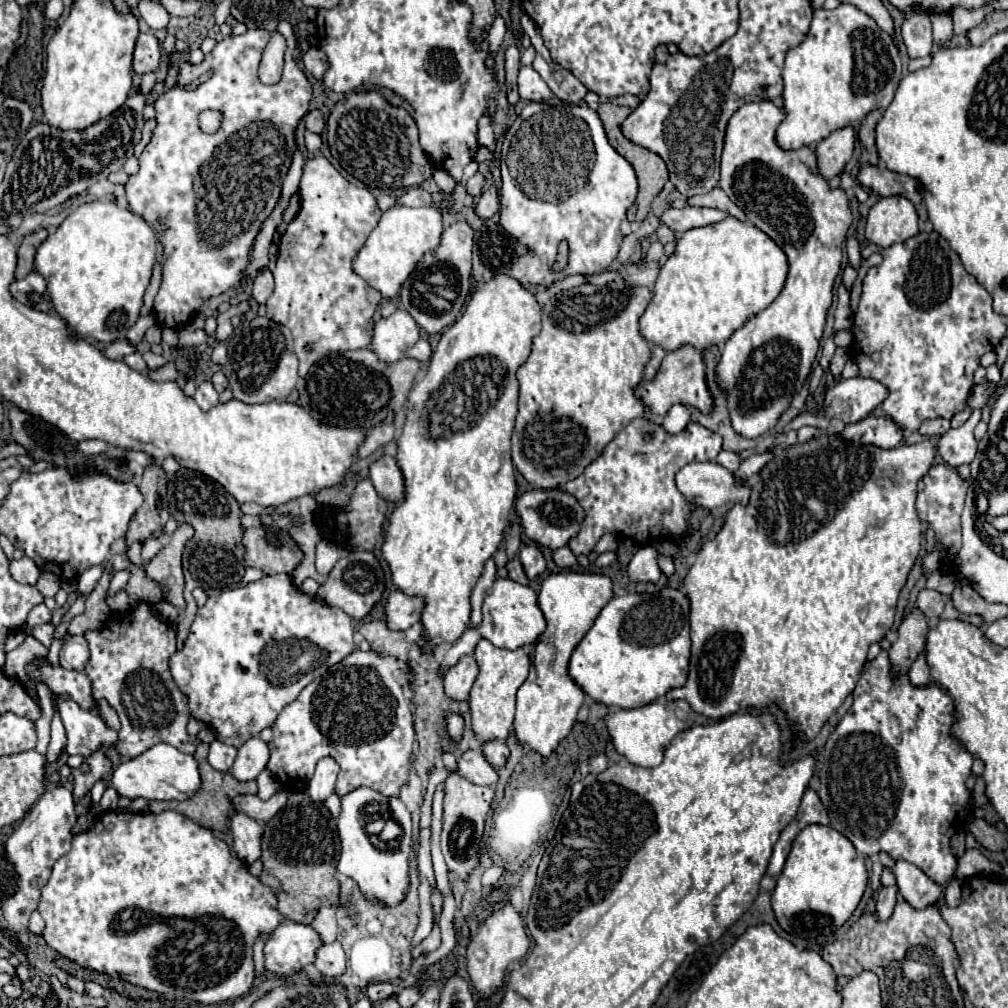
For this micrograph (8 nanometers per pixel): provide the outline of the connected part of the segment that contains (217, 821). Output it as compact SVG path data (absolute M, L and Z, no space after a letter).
M200 742L196 752L194 752L194 758L198 762L198 770L200 770L200 776L202 776L202 788L198 788L198 792L190 798L190 800L184 800L184 802L176 802L176 800L168 800L168 802L158 802L158 800L152 800L150 802L150 812L164 812L164 810L176 810L176 812L182 812L186 818L194 820L196 824L202 824L204 828L216 828L216 830L226 830L226 816L232 812L232 804L230 804L230 798L234 798L236 794L256 794L258 788L256 788L256 782L254 780L248 780L248 782L240 782L240 780L234 780L234 776L230 772L218 772L214 768L210 768L208 760L206 760L206 754L208 754L208 744L206 742Z

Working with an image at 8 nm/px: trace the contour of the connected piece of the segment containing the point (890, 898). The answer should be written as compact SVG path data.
M896 886L880 888L876 908L874 908L874 916L876 916L878 922L884 922L884 920L888 920L892 916L892 910L894 910L894 904L896 904L896 894L898 894Z

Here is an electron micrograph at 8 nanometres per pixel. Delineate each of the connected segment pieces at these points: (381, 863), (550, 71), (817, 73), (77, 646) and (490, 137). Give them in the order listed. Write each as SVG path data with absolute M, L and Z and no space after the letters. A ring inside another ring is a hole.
M356 788L354 792L346 792L346 796L340 796L340 814L336 818L338 826L338 838L340 838L340 860L338 870L344 876L350 876L358 882L362 894L370 900L380 900L386 906L396 906L404 900L406 888L408 888L408 856L412 852L412 822L408 808L398 798L382 796L380 792L374 792L372 788ZM370 802L388 802L392 810L392 818L400 824L402 836L400 844L390 850L380 850L370 842L370 836L366 832L366 818L364 818L364 806Z
M540 54L534 58L532 68L538 70L538 74L546 80L548 88L552 90L556 98L570 102L570 104L578 104L580 100L584 100L584 94L588 92L586 86L580 80L576 80L568 70L548 64Z
M840 4L834 10L824 10L824 8L814 10L814 18L806 34L806 40L790 48L786 54L786 66L782 72L784 78L782 98L784 98L786 118L778 126L776 144L782 150L812 146L830 136L830 132L860 122L870 110L874 108L884 110L894 98L900 76L902 76L902 62L898 56L898 48L894 40L870 16L866 16L852 4Z
M72 636L72 640L64 642L64 646L60 650L60 666L62 668L74 668L78 672L84 672L88 658L90 658L90 652L88 652L88 644L84 638Z
M484 112L482 116L480 116L480 120L478 120L478 134L476 134L476 140L478 140L478 144L482 146L482 148L488 148L490 152L493 154L493 159L490 161L491 168L495 167L496 158L495 158L495 144L496 140L494 140L494 120L492 120L492 116L488 114L488 112Z

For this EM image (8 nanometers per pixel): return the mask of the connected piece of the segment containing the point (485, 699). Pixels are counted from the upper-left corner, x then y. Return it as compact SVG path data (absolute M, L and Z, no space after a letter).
M482 638L474 648L474 658L478 662L478 676L470 688L470 714L472 714L472 730L480 740L506 740L512 732L514 720L514 700L516 692L528 676L530 656L524 648L506 650L496 648L490 640Z

